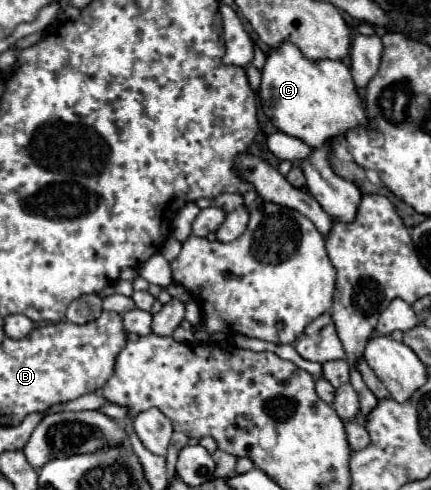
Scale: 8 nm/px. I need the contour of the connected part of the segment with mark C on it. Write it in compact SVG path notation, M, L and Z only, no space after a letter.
M284 40L266 56L260 82L260 104L272 124L290 136L308 142L310 148L322 146L330 138L368 122L364 102L360 100L350 68L340 60L306 60L298 46Z

